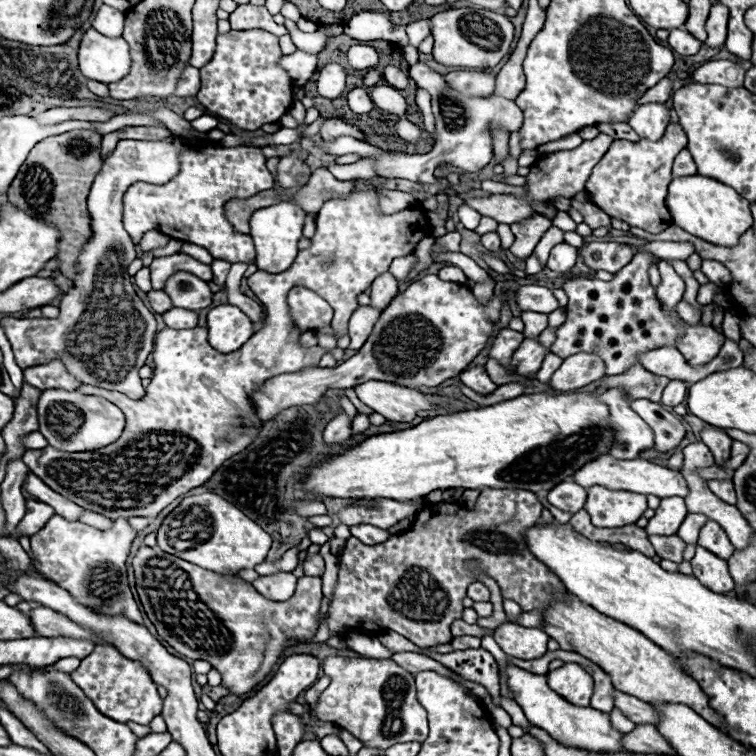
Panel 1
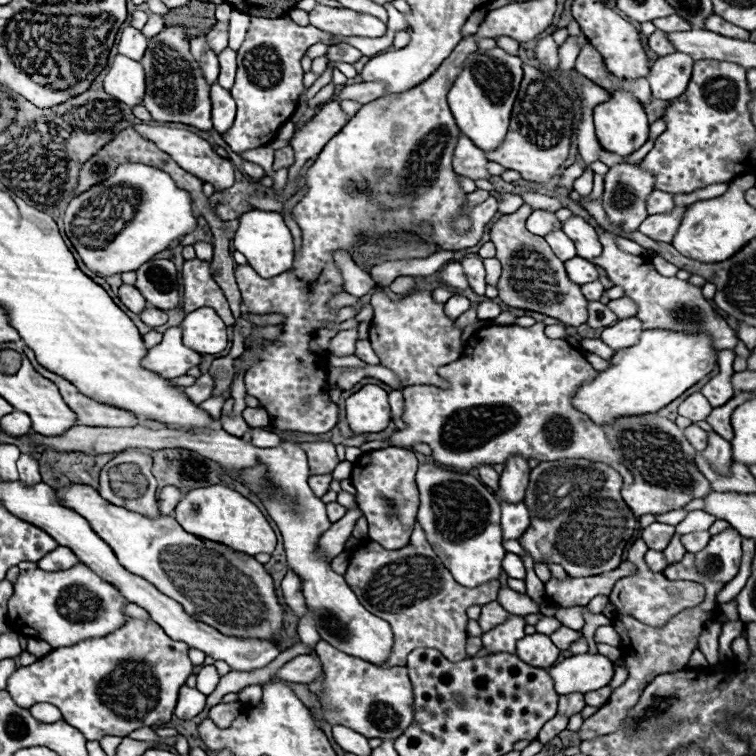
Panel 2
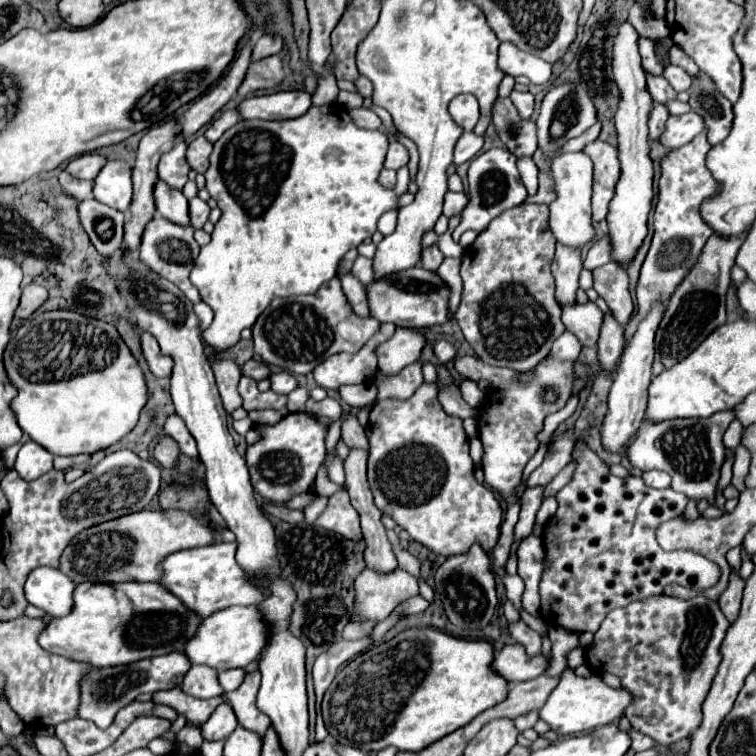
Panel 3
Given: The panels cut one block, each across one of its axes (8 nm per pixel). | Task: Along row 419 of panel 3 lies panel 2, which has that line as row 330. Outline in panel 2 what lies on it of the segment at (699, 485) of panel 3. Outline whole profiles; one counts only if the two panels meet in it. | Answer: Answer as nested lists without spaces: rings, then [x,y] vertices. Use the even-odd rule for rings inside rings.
[[[602,232],[600,242],[604,246],[604,252],[592,262],[596,266],[602,266],[608,274],[608,278],[626,290],[626,296],[630,296],[638,306],[638,318],[644,322],[644,328],[666,328],[666,330],[708,330],[712,334],[716,350],[728,348],[734,350],[738,344],[736,332],[726,324],[726,320],[710,306],[710,302],[702,296],[702,288],[688,284],[686,280],[678,280],[662,276],[654,270],[652,262],[644,256],[632,256],[622,252],[616,242],[612,232]]]

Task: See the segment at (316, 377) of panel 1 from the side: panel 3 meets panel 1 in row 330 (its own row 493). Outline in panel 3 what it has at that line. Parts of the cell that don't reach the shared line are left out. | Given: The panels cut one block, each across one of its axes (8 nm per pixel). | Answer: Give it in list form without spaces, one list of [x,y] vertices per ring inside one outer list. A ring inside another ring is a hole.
[[[422,384],[408,400],[378,400],[370,410],[368,428],[368,484],[374,494],[374,504],[382,514],[390,516],[398,526],[402,526],[412,540],[442,556],[466,552],[474,542],[480,542],[486,552],[494,548],[502,524],[500,502],[490,488],[476,482],[474,464],[468,454],[468,436],[462,428],[462,420],[442,410],[436,384]]]

